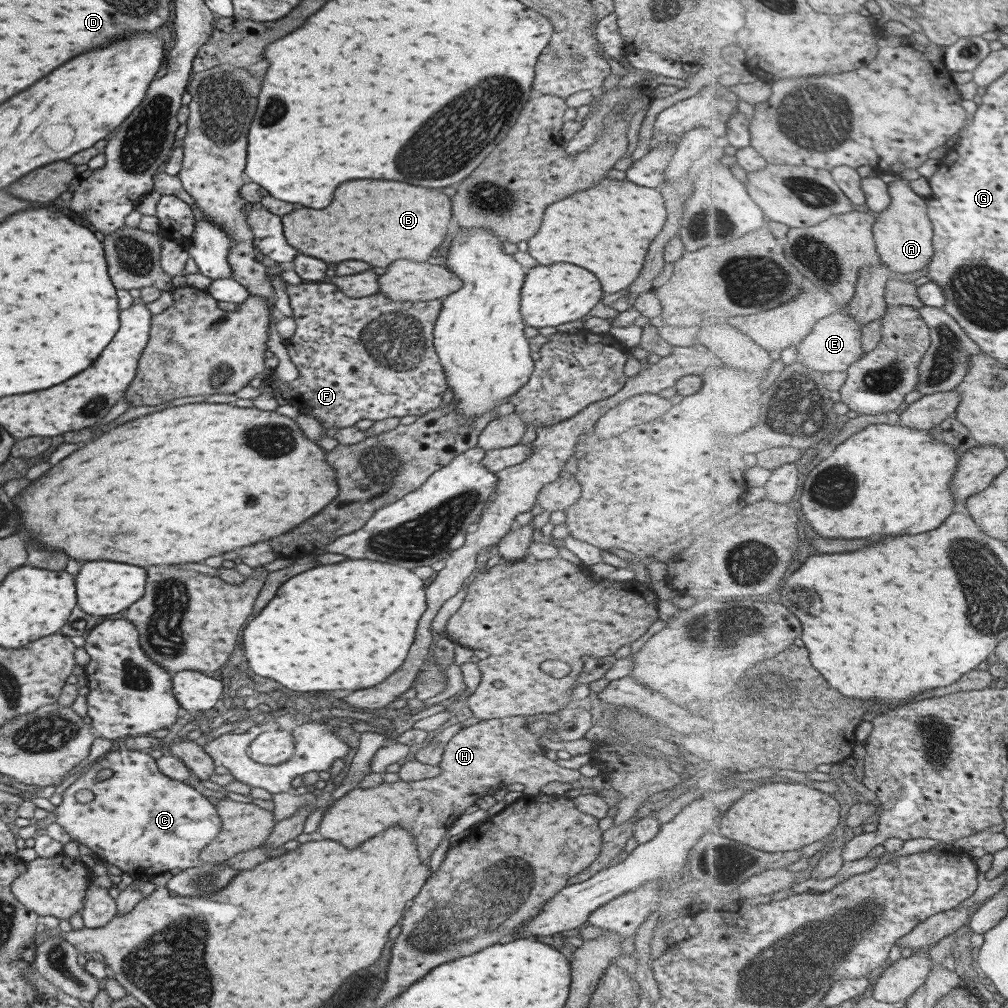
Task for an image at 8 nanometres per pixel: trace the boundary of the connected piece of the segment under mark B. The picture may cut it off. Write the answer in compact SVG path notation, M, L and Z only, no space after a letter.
M353 180L347 184L339 184L333 194L333 200L323 210L299 208L291 214L281 217L282 234L287 244L299 250L305 256L319 258L327 264L343 262L343 260L361 260L369 266L387 266L397 258L409 260L427 260L429 254L443 242L447 234L447 224L451 218L449 198L431 188L417 188L403 182L389 180Z

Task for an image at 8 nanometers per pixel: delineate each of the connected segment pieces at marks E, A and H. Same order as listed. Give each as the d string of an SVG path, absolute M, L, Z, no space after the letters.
M835 312L814 324L813 331L796 349L795 362L805 364L817 372L847 371L855 361L863 358L863 324L859 324L851 315Z
M897 179L888 184L892 202L884 212L877 214L874 238L878 252L886 266L899 274L911 274L925 270L934 258L934 225L928 216L927 197L911 190L909 180Z
M511 716L479 721L473 726L460 728L442 748L438 764L441 770L437 776L415 782L382 782L365 789L355 786L333 801L316 831L321 837L353 850L371 836L397 824L415 838L419 858L426 864L437 844L448 837L447 831L453 822L464 814L465 808L483 798L489 788L523 784L523 795L533 796L539 794L539 788L548 782L576 785L580 774L578 770L559 767L555 761L545 757L539 738L549 732L546 718L527 722L525 717Z

